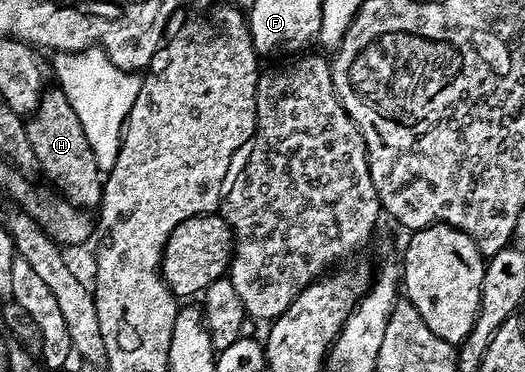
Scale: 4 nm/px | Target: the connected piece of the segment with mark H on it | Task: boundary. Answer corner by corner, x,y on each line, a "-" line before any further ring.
60,89
46,90
33,114
25,119
25,128
27,129
27,141
31,141
31,149
37,158
37,167
65,194
62,195
64,202
72,203
73,206
82,209
96,208
101,202
103,172
96,163
95,153
92,152
86,134
83,133
83,125
80,124
79,116
68,104
68,99
64,93

